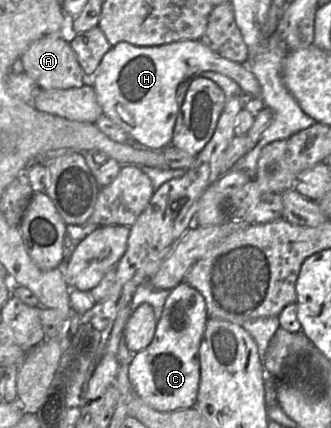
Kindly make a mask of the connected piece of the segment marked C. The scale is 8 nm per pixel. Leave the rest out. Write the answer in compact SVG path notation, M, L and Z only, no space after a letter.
M185 282L169 293L150 345L131 362L128 377L133 391L150 407L167 412L192 408L200 383L199 349L209 316L202 294Z

